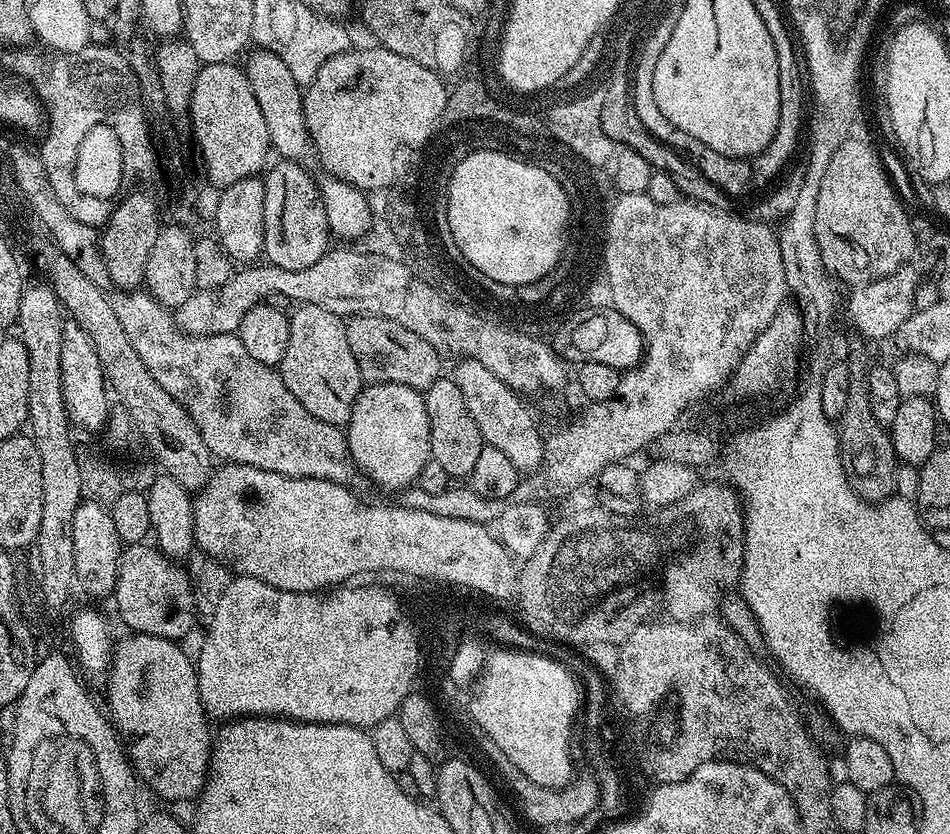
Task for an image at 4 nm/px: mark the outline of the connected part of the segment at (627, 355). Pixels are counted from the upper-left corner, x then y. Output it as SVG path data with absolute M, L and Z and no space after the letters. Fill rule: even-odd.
M617 310L581 311L567 319L564 330L567 333L565 340L556 343L556 352L565 361L602 362L605 366L614 366L623 374L644 359L644 339L638 326Z

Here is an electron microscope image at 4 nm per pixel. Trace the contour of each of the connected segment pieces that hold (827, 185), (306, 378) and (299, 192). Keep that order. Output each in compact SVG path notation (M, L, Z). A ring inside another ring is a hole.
M857 138L838 147L819 187L814 221L818 250L821 251L822 262L829 277L837 276L845 280L848 286L855 286L866 280L877 280L900 268L900 261L911 251L912 237L909 236L903 213L896 205L895 195L889 169L884 169L874 145L867 144L864 138Z
M301 304L289 315L288 325L290 342L286 342L286 354L278 365L286 390L290 390L314 418L337 426L347 425L354 402L360 395L362 377L358 362L354 362L350 342L346 342L345 321L330 310L322 310L322 306Z
M283 158L277 159L275 162L277 164L273 163L262 176L264 181L263 255L266 257L267 263L278 266L282 270L306 270L306 266L314 266L314 262L318 262L318 258L322 258L330 248L328 219L320 197L320 185L317 177L312 177L304 169L303 163Z

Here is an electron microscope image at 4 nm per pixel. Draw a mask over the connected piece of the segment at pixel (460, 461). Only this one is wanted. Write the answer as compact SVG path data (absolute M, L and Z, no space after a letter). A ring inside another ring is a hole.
M441 378L424 389L422 395L426 402L426 414L430 418L431 459L437 460L450 478L471 477L478 454L482 454L486 445L478 430L478 422L474 422L474 418L470 418L470 410L466 410L462 390L458 390L455 379Z

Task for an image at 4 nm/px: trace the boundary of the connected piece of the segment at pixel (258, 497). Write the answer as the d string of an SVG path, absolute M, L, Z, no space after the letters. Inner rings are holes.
M221 463L219 467L213 471L208 478L208 483L204 485L203 489L195 493L192 501L192 517L194 518L194 544L197 549L201 548L208 556L213 556L217 565L223 566L225 569L233 568L233 573L236 576L249 576L250 578L258 578L262 582L266 582L270 586L274 586L278 590L286 590L287 592L320 592L321 590L331 589L333 586L343 585L345 582L351 581L353 578L361 578L367 575L368 572L392 572L404 571L406 574L418 574L426 581L439 582L441 585L456 585L461 590L469 588L472 592L481 592L484 596L493 596L496 600L511 601L516 594L516 586L518 583L518 564L511 554L502 546L502 542L496 536L495 531L491 527L479 524L478 522L461 522L458 518L441 518L439 514L426 514L426 510L414 510L413 508L405 508L399 503L396 504L363 504L354 493L351 492L351 487L335 484L329 480L322 478L294 478L293 476L283 476L282 474L274 474L270 470L258 470L254 466L246 466L245 464Z

